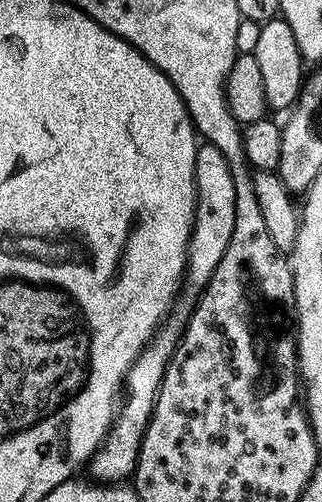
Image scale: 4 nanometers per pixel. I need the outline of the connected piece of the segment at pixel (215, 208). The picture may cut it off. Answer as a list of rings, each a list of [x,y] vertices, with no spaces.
[[[199,145],[194,183],[198,189],[198,204],[194,216],[194,231],[190,234],[190,245],[186,247],[186,272],[180,293],[168,317],[134,361],[132,373],[124,383],[124,401],[117,411],[114,425],[110,427],[105,440],[88,463],[89,477],[102,484],[118,484],[133,475],[142,437],[154,411],[154,401],[166,366],[174,355],[174,349],[178,347],[186,322],[198,297],[202,295],[202,289],[206,287],[208,280],[212,280],[212,272],[216,272],[216,264],[220,264],[220,256],[224,256],[224,248],[228,248],[228,240],[232,240],[232,220],[236,216],[234,177],[230,165],[226,163],[226,157],[215,146]]]

